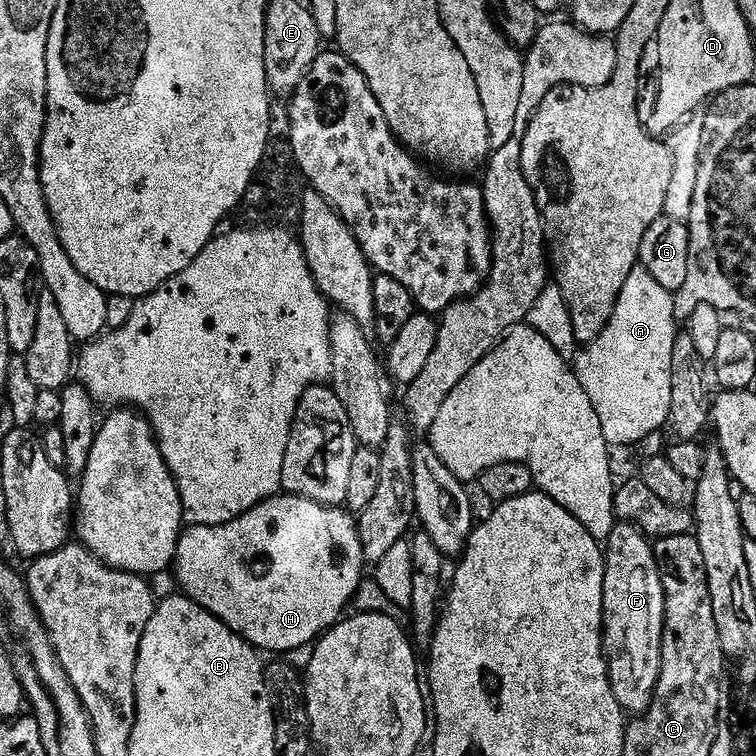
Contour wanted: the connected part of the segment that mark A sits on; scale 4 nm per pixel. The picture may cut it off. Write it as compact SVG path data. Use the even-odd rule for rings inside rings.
M637 266L630 278L626 278L626 286L622 286L622 294L614 306L614 314L606 330L602 330L602 334L598 334L592 344L581 347L574 361L578 382L582 382L582 390L586 390L598 414L598 422L602 422L602 434L610 446L635 446L646 434L663 429L668 424L672 359L677 335L678 321L673 293L662 290L662 286L654 282L654 278L650 278L644 268Z

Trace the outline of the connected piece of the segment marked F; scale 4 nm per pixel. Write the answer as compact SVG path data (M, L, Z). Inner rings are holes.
M617 523L615 530L608 535L604 548L604 589L602 590L602 606L604 607L604 660L608 663L610 686L614 690L614 698L624 707L625 713L643 714L652 704L654 690L658 686L660 667L662 666L662 638L664 637L664 615L666 614L666 598L660 576L660 562L656 559L653 541L642 533L638 527L629 523Z

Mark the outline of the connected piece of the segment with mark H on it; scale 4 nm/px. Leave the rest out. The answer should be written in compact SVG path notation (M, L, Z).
M277 494L238 518L218 526L194 524L185 527L176 547L174 575L183 595L202 606L214 618L226 622L261 653L287 654L312 644L335 627L349 611L348 603L360 588L366 561L362 554L360 529L353 513L343 507L328 508L301 496Z

